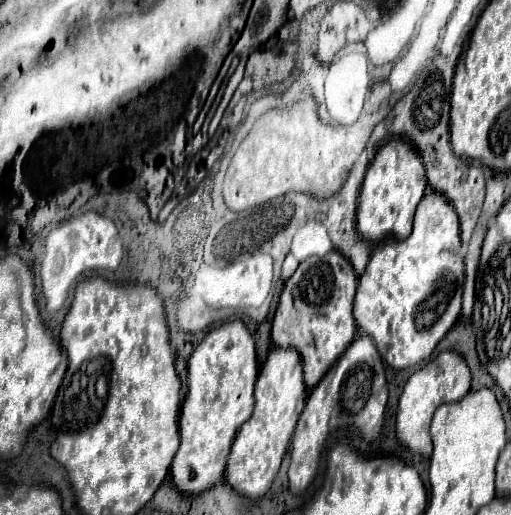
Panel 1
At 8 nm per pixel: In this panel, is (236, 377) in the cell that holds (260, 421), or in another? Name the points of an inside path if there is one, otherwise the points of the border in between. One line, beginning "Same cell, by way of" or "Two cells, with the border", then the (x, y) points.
Two cells, with the border (223, 482), (227, 460), (234, 439), (236, 438), (236, 435), (238, 434), (240, 427), (252, 416), (254, 410), (253, 392), (259, 375), (260, 363)

